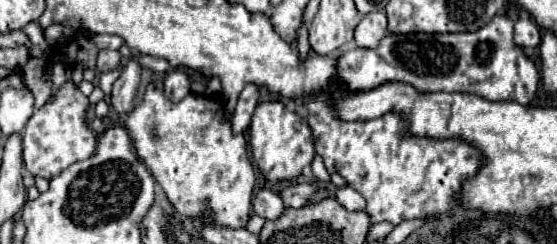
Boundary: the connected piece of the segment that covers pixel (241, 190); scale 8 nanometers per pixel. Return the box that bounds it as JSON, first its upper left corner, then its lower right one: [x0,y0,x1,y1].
[125,82,255,228]

